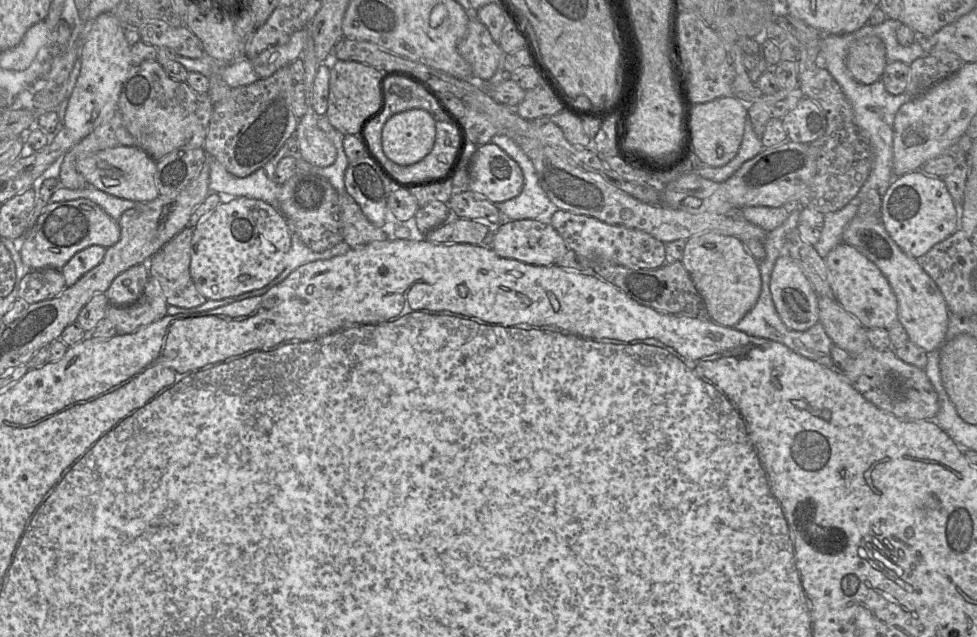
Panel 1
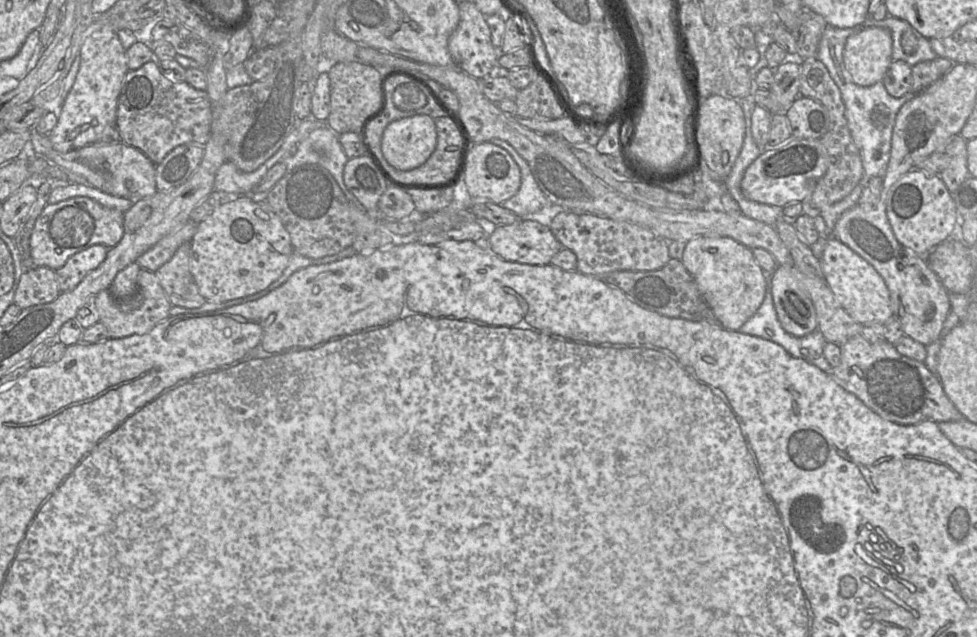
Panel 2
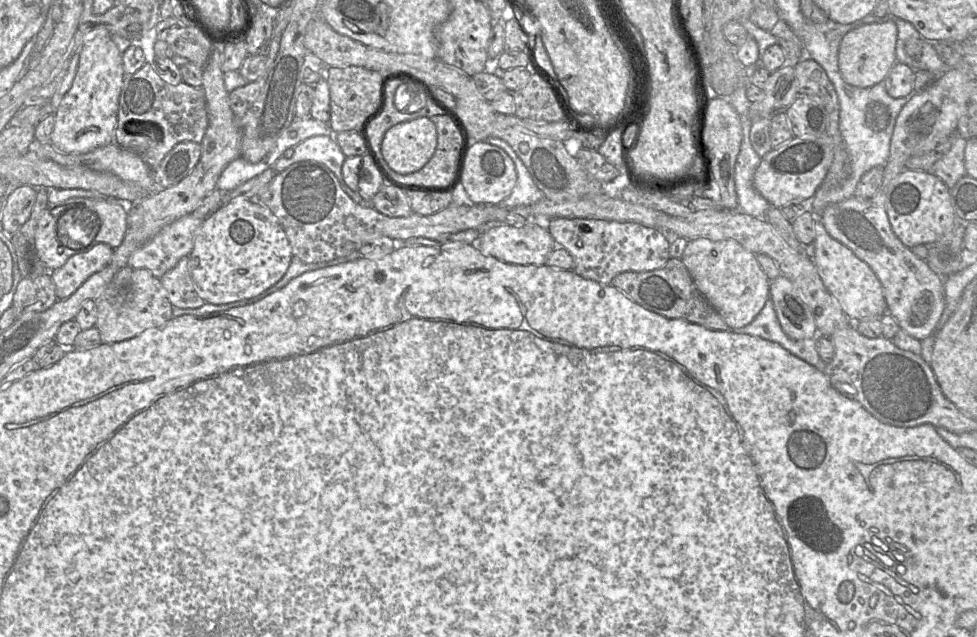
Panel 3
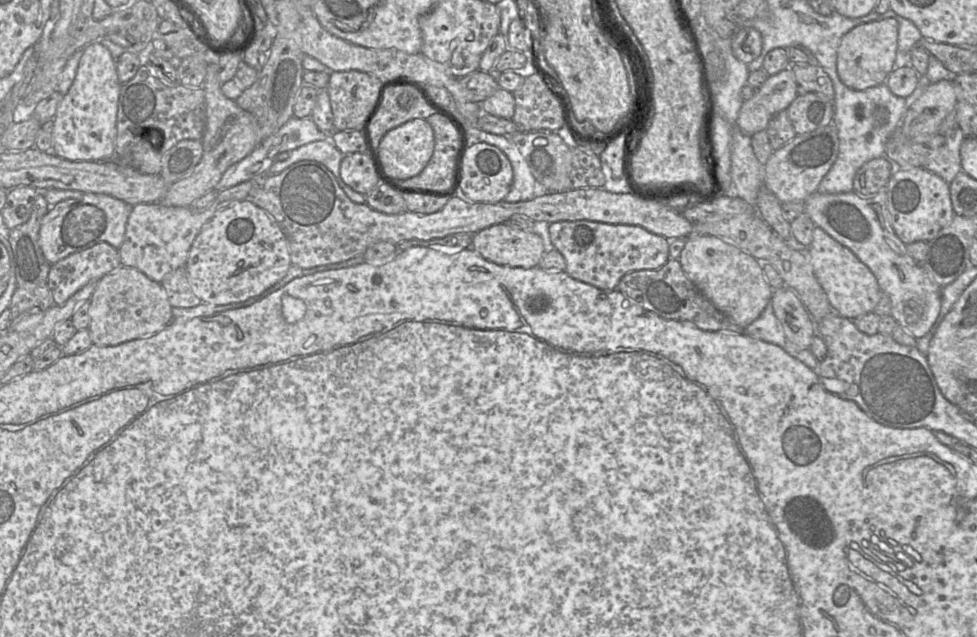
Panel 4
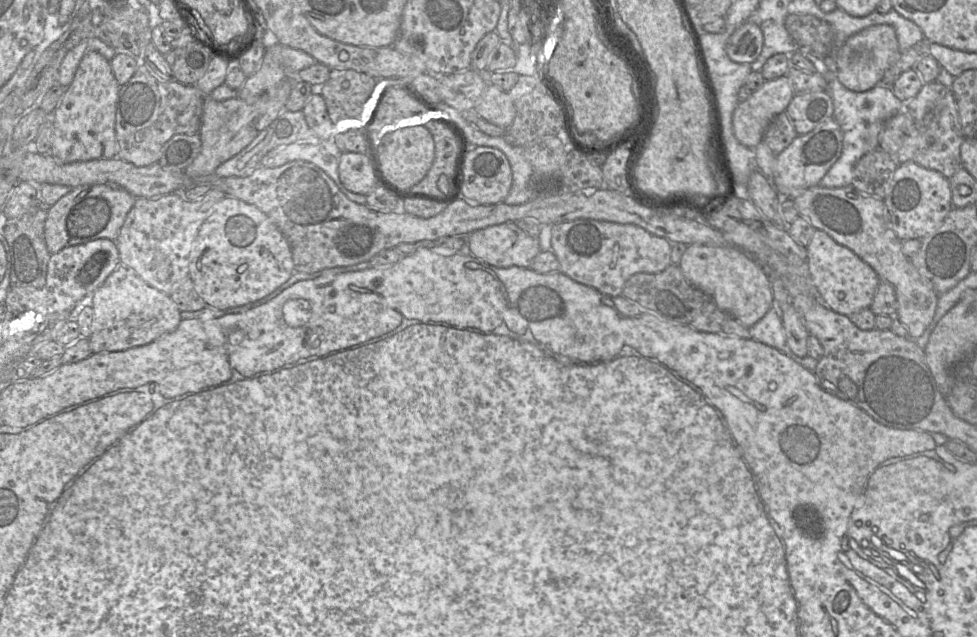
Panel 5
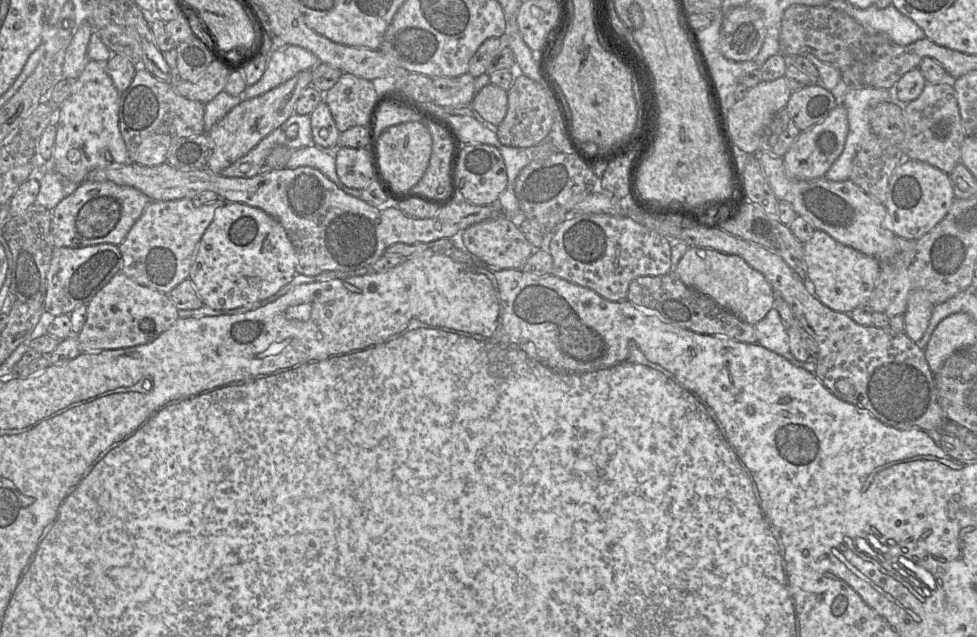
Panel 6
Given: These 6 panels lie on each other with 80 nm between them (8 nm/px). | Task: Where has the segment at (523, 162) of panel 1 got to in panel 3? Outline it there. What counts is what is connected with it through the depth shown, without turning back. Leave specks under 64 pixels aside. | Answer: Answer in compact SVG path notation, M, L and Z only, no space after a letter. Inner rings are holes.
M489 137L482 141L501 148L513 160L516 168L516 185L511 194L498 205L501 207L515 208L517 206L536 203L545 197L544 193L534 183L524 163L507 142L496 137Z

